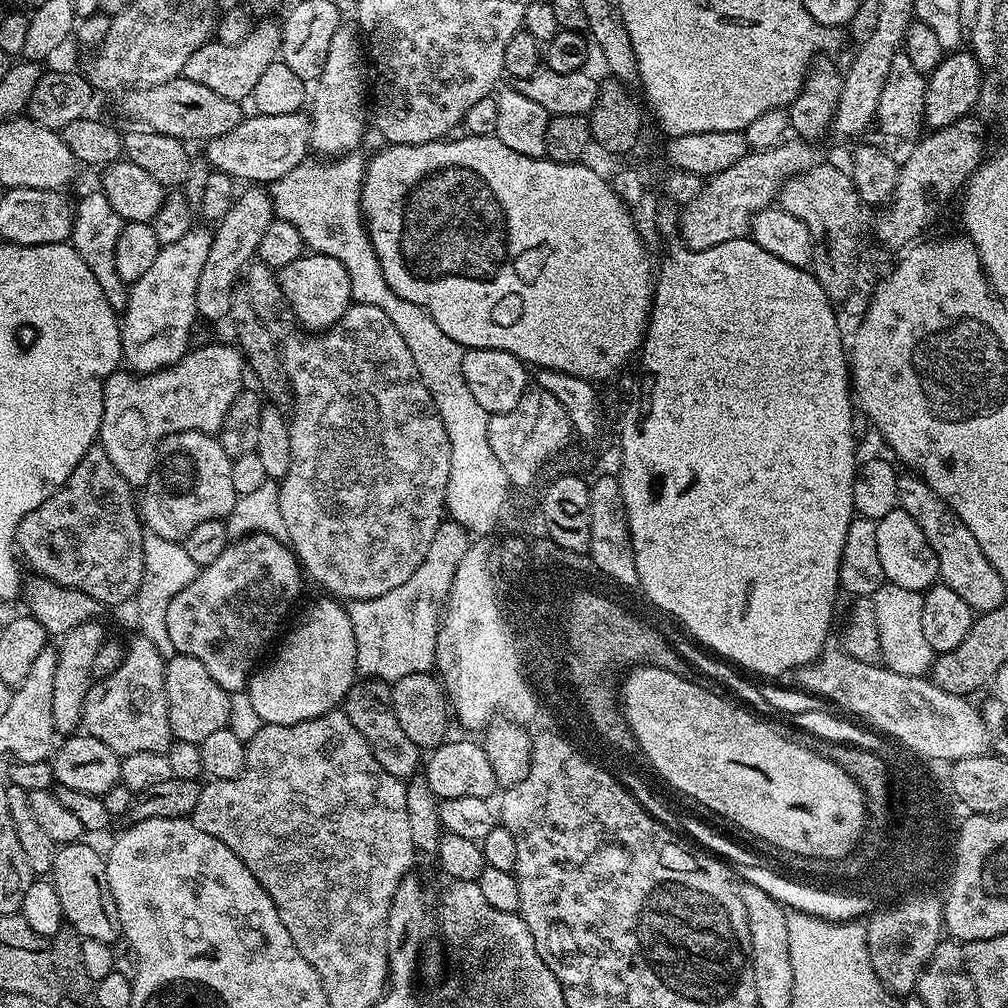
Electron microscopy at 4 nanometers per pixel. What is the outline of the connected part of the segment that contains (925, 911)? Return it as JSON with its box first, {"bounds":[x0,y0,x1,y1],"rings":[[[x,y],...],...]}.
{"bounds":[866,895,944,994],"rings":[[[916,895],[901,899],[896,904],[901,903],[897,908],[888,908],[880,913],[877,911],[866,924],[870,960],[884,987],[893,994],[916,992],[920,975],[924,973],[925,966],[932,961],[937,946],[942,943],[944,905],[941,897]]]}

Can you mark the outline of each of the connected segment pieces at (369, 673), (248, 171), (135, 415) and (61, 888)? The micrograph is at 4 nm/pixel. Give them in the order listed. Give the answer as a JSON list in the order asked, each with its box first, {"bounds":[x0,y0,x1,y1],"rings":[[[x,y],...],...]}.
[{"bounds":[346,518,470,682],"rings":[[[451,518],[440,521],[434,542],[422,558],[422,566],[387,594],[369,600],[350,600],[346,607],[354,626],[356,670],[361,677],[391,682],[406,674],[432,672],[436,666],[436,631],[440,629],[442,603],[452,590],[458,562],[470,547],[470,534]]]},{"bounds":[203,110,312,186],"rings":[[[304,110],[294,114],[251,115],[245,115],[240,124],[234,126],[234,130],[230,130],[230,134],[207,141],[203,148],[205,154],[208,155],[209,162],[213,164],[211,165],[213,169],[225,172],[236,182],[248,180],[244,182],[251,182],[256,186],[268,186],[272,181],[290,174],[290,170],[294,170],[294,166],[301,164],[309,155],[312,142],[312,121],[309,113]]]},{"bounds":[98,344,245,489],"rings":[[[204,344],[201,348],[193,347],[185,352],[179,362],[157,372],[133,374],[128,370],[117,370],[109,374],[108,381],[104,383],[104,409],[98,444],[106,450],[110,462],[114,462],[114,467],[118,469],[118,474],[122,474],[122,478],[126,478],[133,489],[143,489],[147,484],[158,463],[158,449],[167,436],[179,432],[219,433],[226,418],[226,410],[230,410],[234,398],[238,398],[245,387],[245,359],[239,347],[231,346]]]},{"bounds":[50,842,122,945],"rings":[[[88,842],[65,844],[56,849],[50,879],[58,890],[65,921],[77,934],[86,940],[115,945],[122,933],[118,906],[114,902],[114,894],[110,894],[110,882],[106,878],[107,865],[107,859],[101,853],[99,856]]]}]

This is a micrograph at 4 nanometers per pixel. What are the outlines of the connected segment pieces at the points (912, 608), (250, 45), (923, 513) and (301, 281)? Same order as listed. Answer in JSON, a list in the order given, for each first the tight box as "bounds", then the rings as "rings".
[{"bounds":[872,582,936,676],"rings":[[[887,582],[872,597],[878,621],[881,661],[895,673],[924,676],[931,669],[932,661],[936,657],[922,629],[922,600],[921,593],[905,590]]]},{"bounds":[182,18,281,101],"rings":[[[268,18],[257,23],[245,40],[237,45],[219,42],[203,44],[198,50],[194,50],[194,54],[190,54],[190,58],[186,58],[182,75],[190,82],[198,82],[201,86],[214,90],[214,94],[222,94],[222,98],[247,101],[259,76],[266,71],[266,66],[277,63],[281,29],[277,21],[275,24],[272,18]]]},{"bounds":[897,474,1006,614],"rings":[[[900,474],[897,478],[898,490],[900,491],[899,508],[906,510],[914,522],[918,522],[918,527],[922,529],[922,534],[926,534],[926,542],[930,542],[930,550],[938,558],[938,570],[940,571],[940,580],[947,588],[954,590],[954,594],[962,597],[962,602],[966,602],[972,607],[973,613],[983,614],[994,610],[1006,599],[1006,586],[990,566],[986,554],[982,554],[982,546],[974,539],[974,534],[966,530],[966,522],[950,510],[934,490],[921,476],[915,474]]]},{"bounds":[278,254,354,330],"rings":[[[305,254],[290,262],[290,266],[282,266],[278,270],[280,289],[284,295],[287,307],[292,307],[292,312],[305,324],[308,330],[327,330],[333,327],[346,314],[346,310],[352,307],[354,301],[350,290],[350,274],[346,274],[346,268],[336,258],[319,254]]]}]

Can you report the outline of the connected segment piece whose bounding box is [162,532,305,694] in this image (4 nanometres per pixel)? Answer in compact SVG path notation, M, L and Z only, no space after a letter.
M261 532L241 536L233 539L228 549L218 554L218 558L214 558L214 562L203 565L194 582L190 582L186 590L182 590L172 599L162 628L168 631L168 640L176 647L173 649L179 655L198 658L198 662L202 662L202 666L210 670L210 678L214 678L214 682L218 682L222 690L230 694L239 693L257 667L256 659L263 654L264 647L279 630L284 615L292 608L292 603L299 598L303 579L305 577L296 553L281 537Z

